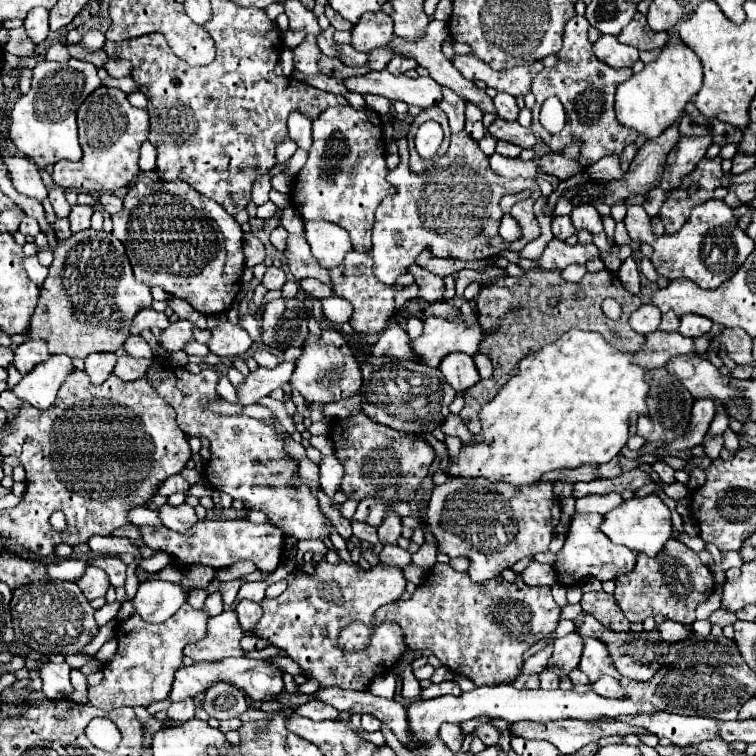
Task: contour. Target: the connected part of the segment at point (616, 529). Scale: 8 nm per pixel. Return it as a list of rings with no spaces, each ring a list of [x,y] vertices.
[[[648,495],[648,497],[632,497],[624,501],[620,507],[604,515],[602,523],[602,533],[610,537],[612,543],[624,545],[632,549],[634,553],[644,553],[648,557],[656,557],[668,539],[672,539],[672,511],[668,505],[658,497],[658,495]]]

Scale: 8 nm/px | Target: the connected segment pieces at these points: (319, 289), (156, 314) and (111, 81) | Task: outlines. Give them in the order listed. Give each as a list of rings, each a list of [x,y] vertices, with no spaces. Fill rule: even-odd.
[[[302,279],[300,281],[300,287],[302,287],[302,291],[310,293],[316,299],[324,299],[324,297],[334,295],[334,291],[326,283],[320,283],[318,279]]]
[[[152,307],[148,309],[142,309],[134,321],[132,321],[132,327],[130,327],[130,333],[136,335],[136,333],[142,333],[144,329],[152,329],[152,327],[158,327],[158,329],[166,329],[166,325],[170,325],[170,319],[166,313],[160,313],[160,311],[154,311]]]
[[[108,77],[108,79],[104,79],[102,81],[104,85],[108,85],[108,87],[118,87],[120,91],[124,91],[124,93],[134,93],[134,91],[138,91],[138,87],[136,87],[136,81],[132,81],[132,77],[122,77],[122,79],[114,79],[114,77]]]

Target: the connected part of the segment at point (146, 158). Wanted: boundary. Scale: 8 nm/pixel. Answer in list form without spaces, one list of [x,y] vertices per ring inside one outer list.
[[[144,141],[140,147],[140,169],[142,171],[154,169],[154,161],[156,161],[156,149],[154,145],[150,145],[150,141]]]

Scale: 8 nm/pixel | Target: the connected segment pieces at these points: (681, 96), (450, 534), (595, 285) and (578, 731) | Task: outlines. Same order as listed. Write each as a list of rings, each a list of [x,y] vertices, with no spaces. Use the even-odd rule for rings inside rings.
[[[682,41],[668,43],[658,59],[648,63],[640,73],[632,75],[616,89],[616,117],[628,129],[638,131],[640,135],[652,139],[674,125],[684,113],[686,103],[700,91],[702,87],[702,63],[690,53],[690,49]]]
[[[450,477],[444,485],[434,487],[432,499],[428,503],[428,521],[430,531],[438,541],[438,549],[450,557],[466,557],[470,561],[470,579],[480,583],[498,577],[502,569],[512,567],[516,561],[528,555],[548,551],[554,529],[560,521],[560,503],[554,497],[550,483],[514,489],[514,485],[506,485],[504,481],[496,483],[486,477]]]
[[[534,269],[528,271],[522,277],[500,277],[488,285],[482,287],[478,299],[476,299],[476,307],[478,307],[478,315],[480,315],[480,323],[484,327],[484,339],[480,343],[480,353],[488,355],[492,365],[494,365],[494,373],[490,379],[482,379],[480,383],[476,383],[474,387],[470,387],[464,395],[464,409],[460,411],[460,417],[464,419],[464,423],[468,425],[468,429],[478,435],[480,433],[480,425],[482,421],[478,419],[478,411],[482,409],[484,403],[488,403],[506,383],[510,377],[514,377],[518,373],[518,363],[522,357],[526,357],[532,351],[538,351],[540,347],[556,341],[562,333],[570,331],[572,327],[584,329],[584,331],[600,331],[606,339],[610,339],[614,343],[616,349],[622,351],[632,351],[636,353],[638,349],[642,349],[646,337],[642,333],[634,333],[634,329],[630,329],[630,315],[642,305],[638,295],[632,295],[624,289],[624,285],[620,283],[620,279],[610,273],[610,271],[598,271],[598,273],[586,273],[582,277],[580,283],[568,283],[560,277],[558,271],[544,271],[544,269]],[[582,291],[584,297],[576,299],[574,293]],[[606,297],[616,299],[622,305],[622,317],[618,321],[608,319],[602,313],[602,301]],[[550,299],[558,299],[558,305],[550,305]]]
[[[568,719],[568,721],[554,721],[554,723],[514,723],[512,725],[512,733],[518,735],[518,737],[524,737],[524,739],[546,739],[552,745],[556,745],[562,755],[570,755],[570,753],[576,753],[580,747],[584,747],[584,745],[588,745],[592,741],[598,741],[602,737],[611,735],[626,736],[631,733],[634,733],[634,735],[646,735],[650,731],[619,721],[585,722],[570,721]]]

